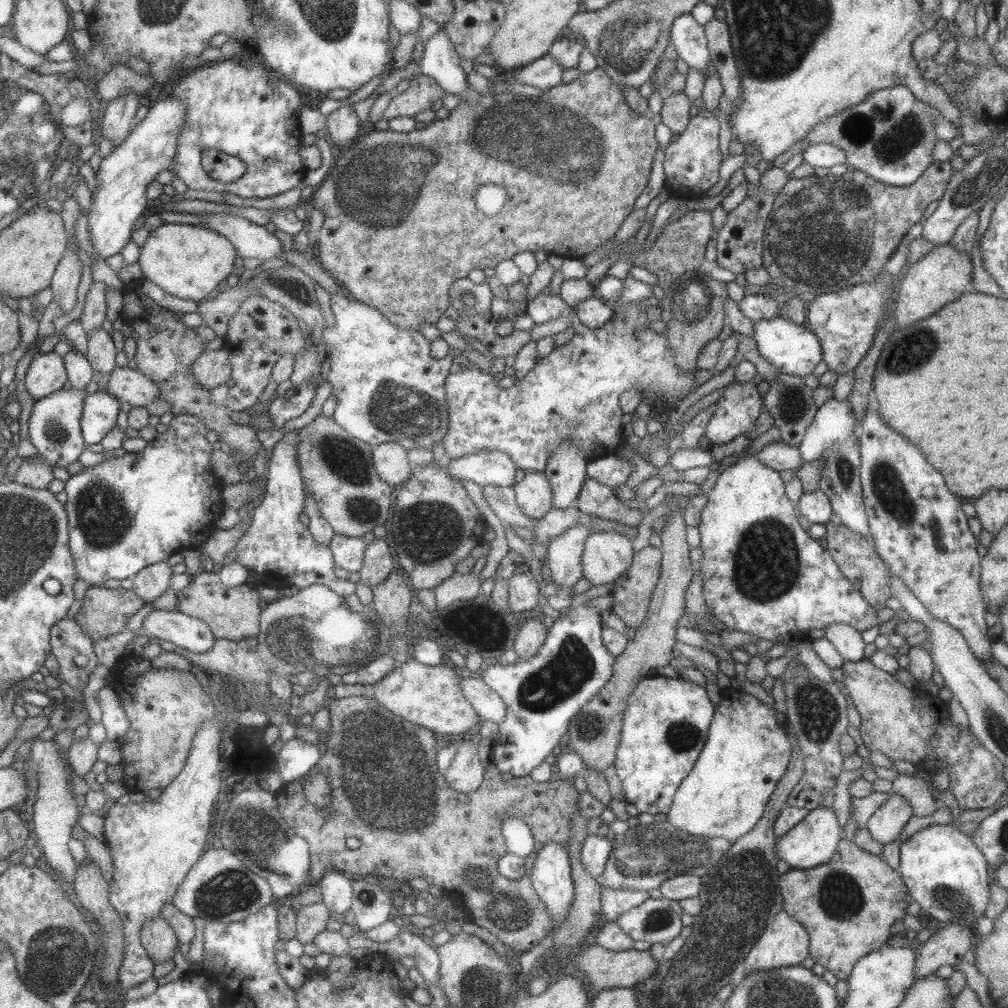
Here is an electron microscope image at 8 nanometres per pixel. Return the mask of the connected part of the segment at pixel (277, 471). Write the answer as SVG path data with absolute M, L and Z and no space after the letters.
M299 429L284 432L281 438L273 445L270 458L266 461L267 476L265 483L264 497L253 508L251 523L248 524L244 535L239 538L235 545L235 561L242 564L248 571L255 571L257 576L277 576L285 580L285 584L302 589L309 585L324 584L341 597L355 594L355 579L340 580L333 573L334 560L332 552L327 545L319 544L311 536L309 529L299 521L299 514L302 512L304 501L304 482L300 473L299 465L296 462L296 446L299 438Z

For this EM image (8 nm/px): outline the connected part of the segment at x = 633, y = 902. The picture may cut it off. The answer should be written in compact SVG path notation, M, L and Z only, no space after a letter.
M600 888L600 912L607 922L616 922L618 918L649 898L647 892L637 890L618 890Z

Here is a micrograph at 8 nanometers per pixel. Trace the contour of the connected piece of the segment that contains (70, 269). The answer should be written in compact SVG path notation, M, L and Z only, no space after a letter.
M71 251L69 255L63 256L51 278L49 288L52 290L52 300L56 302L63 312L68 313L75 304L75 291L82 276L82 264L78 257Z

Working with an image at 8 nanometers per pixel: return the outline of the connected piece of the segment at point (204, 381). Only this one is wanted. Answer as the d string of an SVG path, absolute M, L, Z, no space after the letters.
M203 350L191 363L190 373L204 389L211 390L226 380L231 374L227 350Z

